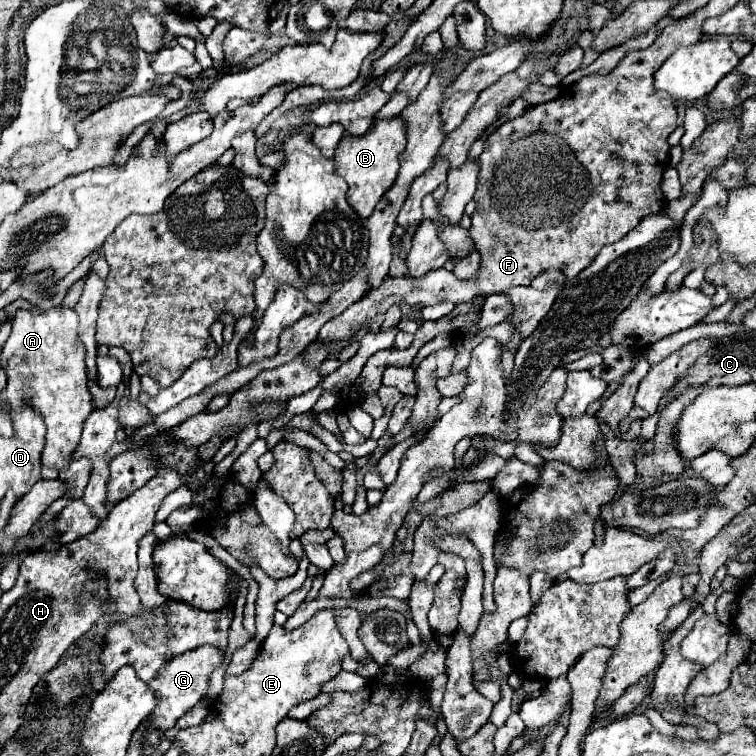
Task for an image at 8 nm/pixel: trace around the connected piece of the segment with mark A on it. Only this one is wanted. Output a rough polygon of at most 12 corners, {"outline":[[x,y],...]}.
{"outline":[[19,309],[5,401],[43,415],[41,461],[69,465],[93,411],[79,317]]}

